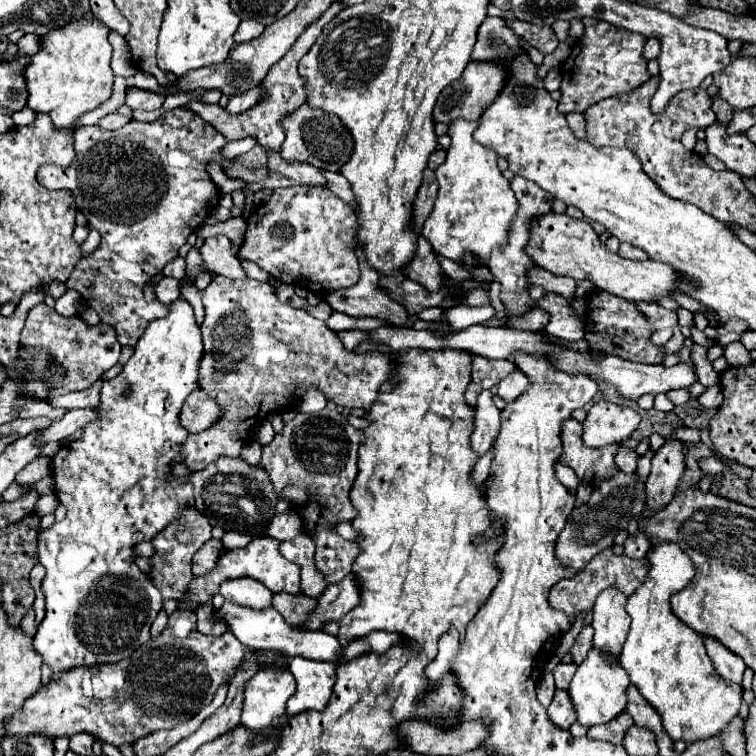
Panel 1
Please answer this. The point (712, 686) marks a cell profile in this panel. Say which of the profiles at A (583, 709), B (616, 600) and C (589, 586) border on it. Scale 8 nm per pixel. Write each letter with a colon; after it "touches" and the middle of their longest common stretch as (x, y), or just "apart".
A: touches (625, 670)
B: touches (628, 628)
C: touches (644, 580)

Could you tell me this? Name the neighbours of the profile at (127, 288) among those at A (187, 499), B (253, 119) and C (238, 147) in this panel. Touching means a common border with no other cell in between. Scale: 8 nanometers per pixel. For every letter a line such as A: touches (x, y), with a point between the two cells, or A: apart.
A: touches (149, 324)
B: touches (207, 122)
C: touches (222, 155)

